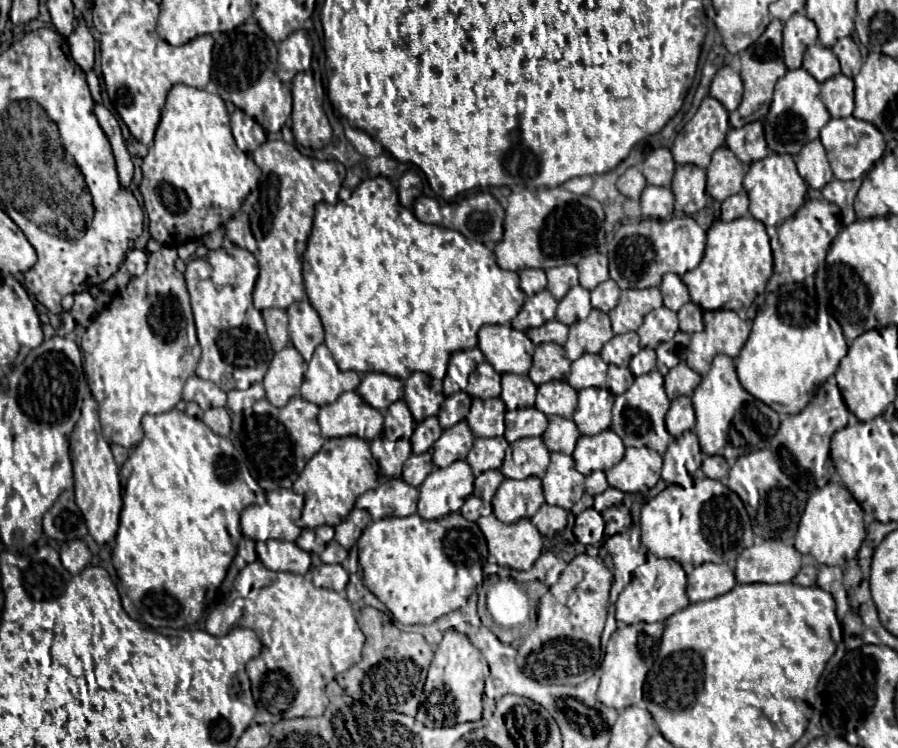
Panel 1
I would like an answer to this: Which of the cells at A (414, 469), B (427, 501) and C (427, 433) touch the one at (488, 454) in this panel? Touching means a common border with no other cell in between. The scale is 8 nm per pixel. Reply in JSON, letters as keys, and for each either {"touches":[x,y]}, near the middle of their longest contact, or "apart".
{"A":"apart","B":{"touches":[470,467]},"C":"apart"}

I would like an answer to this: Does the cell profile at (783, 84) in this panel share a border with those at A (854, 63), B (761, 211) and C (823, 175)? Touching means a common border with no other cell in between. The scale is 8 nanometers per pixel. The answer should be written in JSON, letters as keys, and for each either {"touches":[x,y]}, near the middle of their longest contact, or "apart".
{"A":"apart","B":{"touches":[781,153]},"C":{"touches":[805,144]}}

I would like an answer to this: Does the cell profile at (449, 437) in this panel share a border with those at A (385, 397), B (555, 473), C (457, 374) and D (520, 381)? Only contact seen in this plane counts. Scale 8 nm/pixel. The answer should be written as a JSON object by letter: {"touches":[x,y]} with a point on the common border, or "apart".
{"A":"apart","B":"apart","C":"apart","D":"apart"}

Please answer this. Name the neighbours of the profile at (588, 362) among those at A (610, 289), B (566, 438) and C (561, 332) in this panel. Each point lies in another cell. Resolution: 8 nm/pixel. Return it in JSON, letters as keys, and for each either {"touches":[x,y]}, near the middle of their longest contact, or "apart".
{"A":"apart","B":"apart","C":"apart"}

